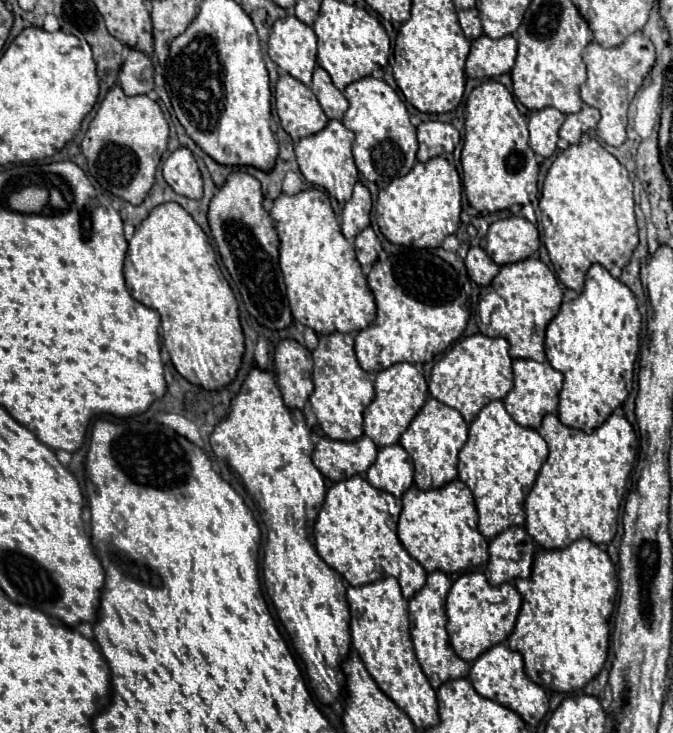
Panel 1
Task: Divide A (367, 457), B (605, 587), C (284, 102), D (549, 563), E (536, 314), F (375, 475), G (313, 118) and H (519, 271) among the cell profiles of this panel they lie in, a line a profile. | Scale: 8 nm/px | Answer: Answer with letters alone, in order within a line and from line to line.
A
B D
C G
E H
F

